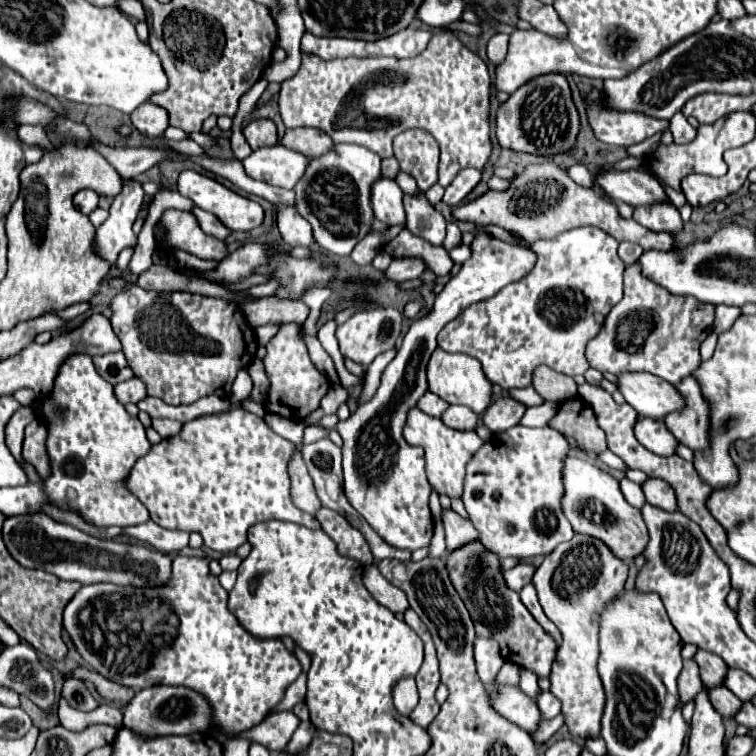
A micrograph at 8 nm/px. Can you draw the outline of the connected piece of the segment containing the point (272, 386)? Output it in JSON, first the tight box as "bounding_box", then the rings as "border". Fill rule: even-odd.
{"bounding_box":[264,324,330,422],"border":[[[284,324],[280,332],[266,344],[264,370],[268,376],[268,398],[266,412],[278,414],[296,422],[302,422],[306,416],[320,408],[320,400],[330,388],[330,380],[316,370],[312,364],[304,342],[298,336],[298,324]]]}

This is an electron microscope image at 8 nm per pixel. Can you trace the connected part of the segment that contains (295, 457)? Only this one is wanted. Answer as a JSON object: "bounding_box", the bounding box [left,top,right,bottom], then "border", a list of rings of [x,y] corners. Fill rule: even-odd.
{"bounding_box":[288,448,320,514],"border":[[[300,448],[292,454],[292,460],[288,462],[288,474],[290,474],[290,480],[292,480],[292,500],[294,500],[294,504],[304,512],[314,514],[320,508],[320,500],[314,492],[312,478],[306,470],[306,464],[304,464],[302,456],[300,456]]]}

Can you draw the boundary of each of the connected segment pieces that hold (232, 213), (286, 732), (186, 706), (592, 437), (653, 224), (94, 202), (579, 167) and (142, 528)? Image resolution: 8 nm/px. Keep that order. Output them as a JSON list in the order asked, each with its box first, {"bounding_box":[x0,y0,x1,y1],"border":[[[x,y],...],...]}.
[{"bounding_box":[178,170,264,232],"border":[[[184,170],[178,178],[178,192],[186,198],[190,198],[196,206],[200,206],[202,210],[206,212],[212,212],[228,230],[240,230],[240,232],[248,232],[256,226],[262,224],[262,218],[264,218],[264,210],[260,208],[258,202],[254,200],[248,200],[232,190],[228,190],[226,186],[222,186],[220,182],[204,176],[204,174],[198,174],[194,170]]]},{"bounding_box":[244,712,300,752],"border":[[[294,712],[270,714],[256,728],[246,732],[244,738],[250,738],[252,742],[266,746],[270,752],[278,752],[290,742],[298,724],[300,724],[300,720]]]},{"bounding_box":[124,686,210,738],"border":[[[152,686],[140,690],[124,708],[124,726],[142,738],[168,734],[206,732],[210,726],[210,704],[204,696],[184,686]]]},{"bounding_box":[548,398,606,452],"border":[[[582,398],[566,400],[548,426],[576,438],[576,442],[590,452],[606,450],[606,436],[596,424],[592,408]]]},{"bounding_box":[632,202,682,232],"border":[[[668,202],[650,204],[650,206],[644,206],[644,208],[634,208],[632,218],[638,224],[642,224],[648,230],[654,230],[654,232],[678,232],[682,228],[680,212]]]},{"bounding_box":[74,190,98,214],"border":[[[78,190],[74,196],[74,206],[80,212],[90,214],[94,208],[98,208],[98,194],[94,190]]]},{"bounding_box":[568,164,594,187],"border":[[[576,164],[568,169],[568,175],[574,182],[584,187],[594,187],[593,176],[588,167],[583,167],[583,164]]]},{"bounding_box":[124,522,188,554],"border":[[[144,522],[138,526],[124,528],[124,534],[130,538],[136,538],[140,542],[146,542],[148,546],[164,552],[164,554],[178,554],[182,548],[188,546],[188,532],[180,530],[166,530],[158,526],[156,522]]]}]

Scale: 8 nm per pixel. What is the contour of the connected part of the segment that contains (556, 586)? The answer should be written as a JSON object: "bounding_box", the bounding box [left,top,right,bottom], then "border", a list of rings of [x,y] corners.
{"bounding_box":[532,534,628,738],"border":[[[576,534],[544,558],[532,584],[538,592],[544,614],[556,624],[562,642],[550,672],[550,692],[562,702],[564,724],[574,738],[598,738],[600,716],[604,712],[604,688],[596,670],[598,660],[598,618],[604,604],[612,602],[628,576],[628,564],[618,560],[608,546],[590,536]]]}

